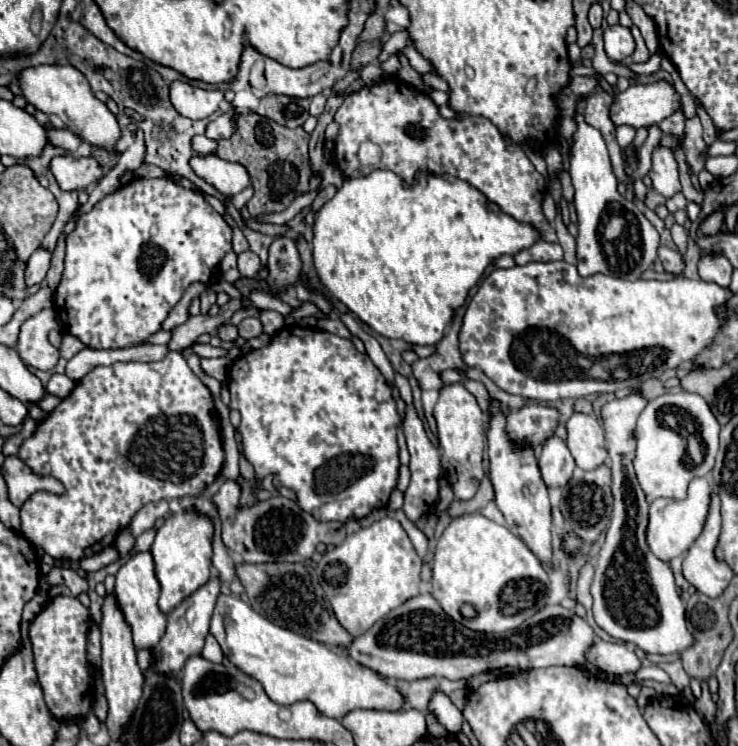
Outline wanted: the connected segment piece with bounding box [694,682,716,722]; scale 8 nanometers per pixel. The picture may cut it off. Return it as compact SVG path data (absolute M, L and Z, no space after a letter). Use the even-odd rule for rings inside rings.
M702 682L702 696L696 700L696 704L694 704L694 708L696 708L696 712L706 720L706 722L710 722L712 718L714 718L714 712L716 712L716 704L712 702L712 698L710 698L710 692L708 692L708 684L706 682Z

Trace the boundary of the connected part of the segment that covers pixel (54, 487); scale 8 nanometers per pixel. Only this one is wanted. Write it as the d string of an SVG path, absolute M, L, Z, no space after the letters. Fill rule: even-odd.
M16 456L6 458L2 474L4 474L6 484L8 484L10 502L14 506L22 506L34 492L40 492L40 490L46 490L50 494L62 494L64 492L62 484L58 480L48 478L48 476L40 478L40 476L32 474L32 470L26 464L22 464Z

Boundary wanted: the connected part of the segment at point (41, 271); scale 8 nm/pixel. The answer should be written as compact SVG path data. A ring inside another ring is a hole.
M38 248L30 260L28 260L28 266L26 266L26 288L34 286L34 284L40 284L44 278L46 278L46 272L50 268L50 252L44 250L44 248Z

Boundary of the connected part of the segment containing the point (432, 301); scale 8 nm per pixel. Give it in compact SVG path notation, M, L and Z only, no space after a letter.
M374 170L370 176L364 178L350 178L344 180L342 188L334 194L332 200L328 200L314 218L314 240L312 240L312 256L314 256L314 268L318 272L320 282L324 284L324 288L330 292L332 298L340 300L344 306L350 308L352 314L356 314L364 324L368 324L374 332L386 336L386 338L398 338L404 340L408 344L414 346L432 346L438 344L440 338L444 336L444 328L452 322L454 310L458 306L464 304L468 292L480 282L484 270L488 264L492 264L494 258L502 256L502 254L510 254L516 256L520 250L530 248L534 242L540 240L540 234L524 222L514 220L512 216L508 216L506 212L502 212L498 206L494 208L490 204L490 200L476 190L474 186L470 186L468 182L454 178L454 176L434 176L434 174L418 174L418 182L412 188L404 188L402 186L402 178L390 170Z

